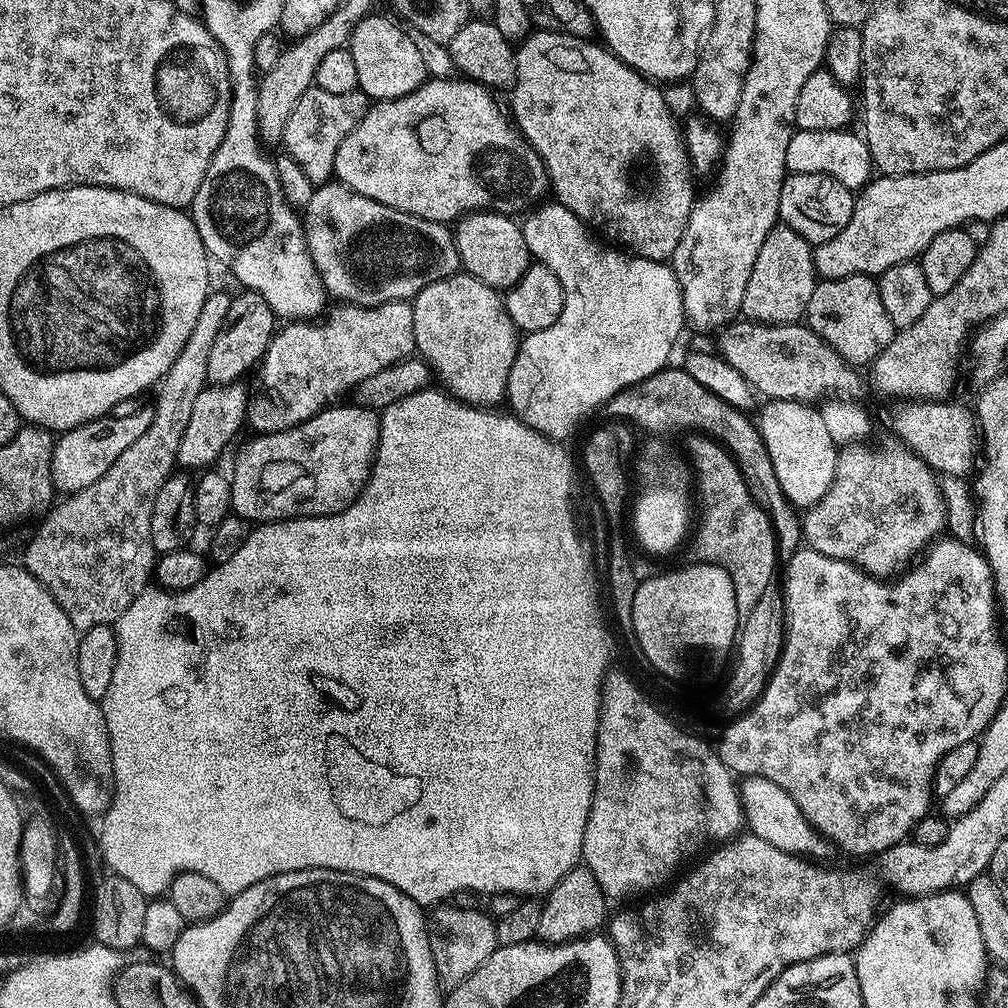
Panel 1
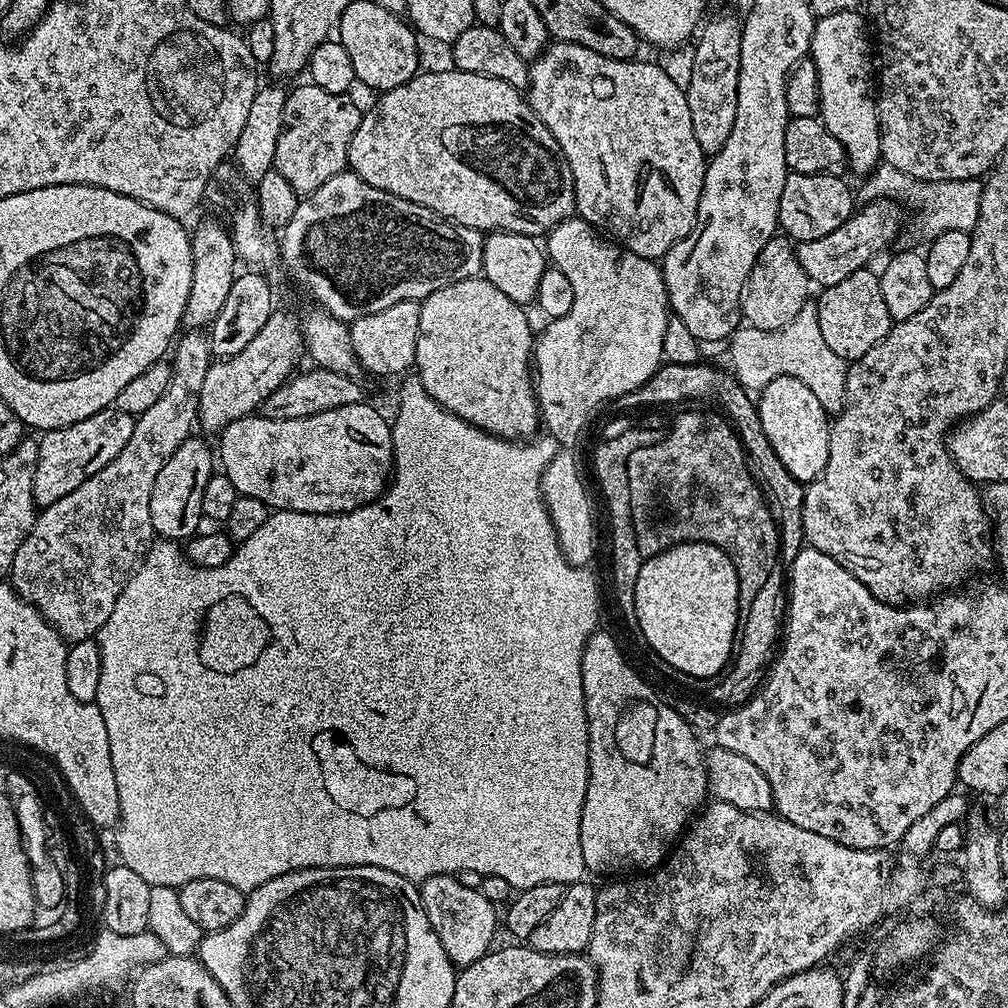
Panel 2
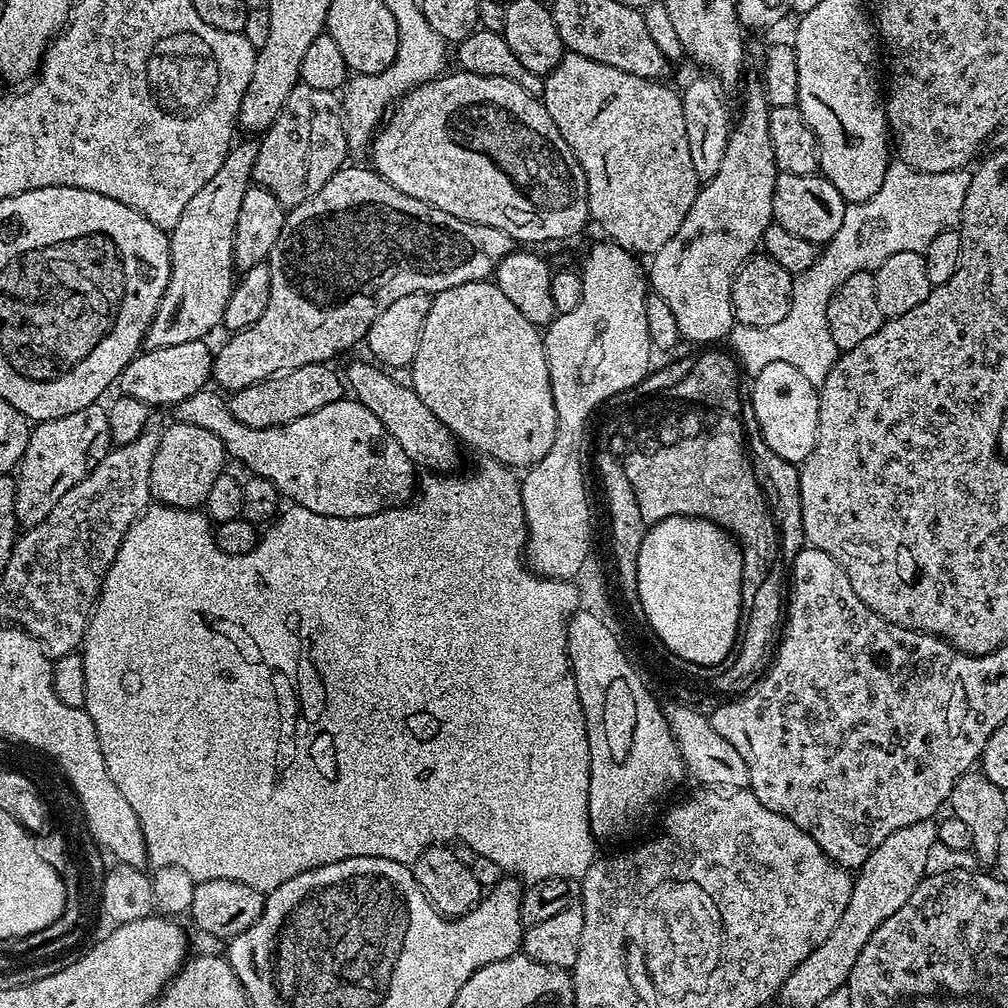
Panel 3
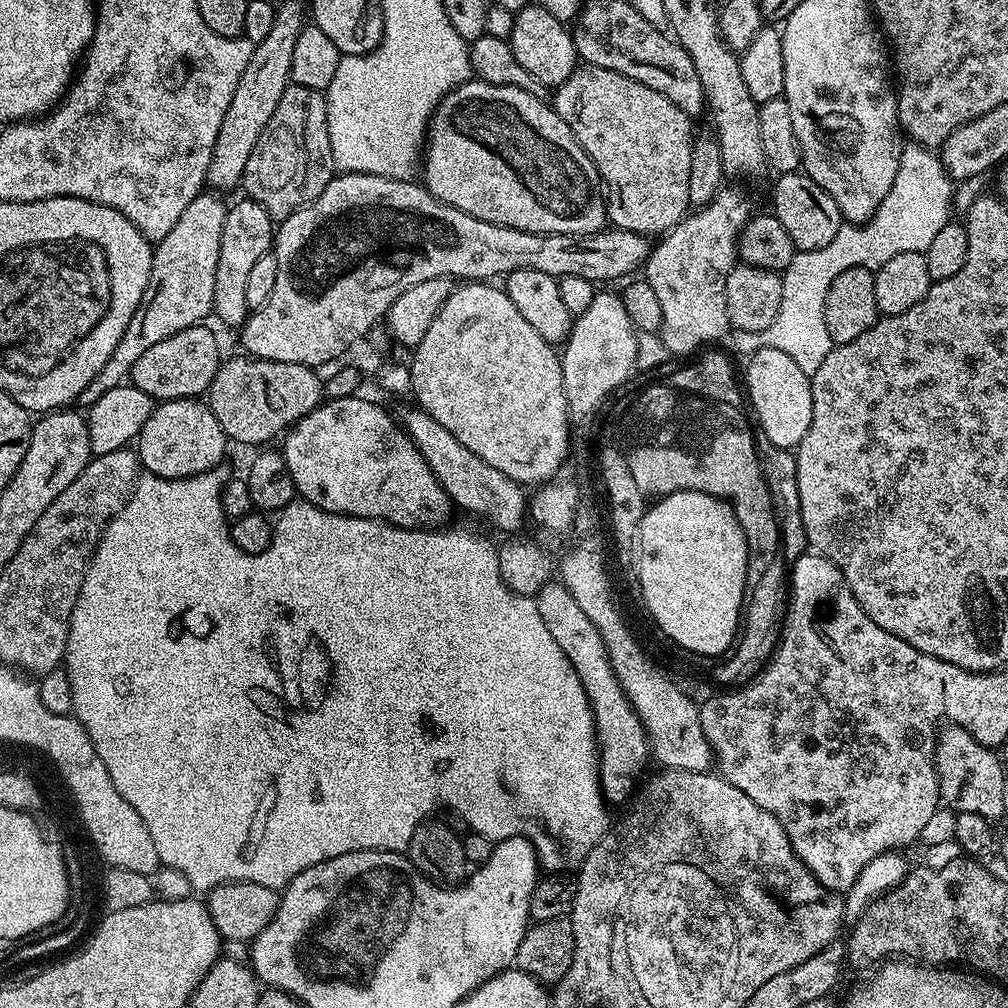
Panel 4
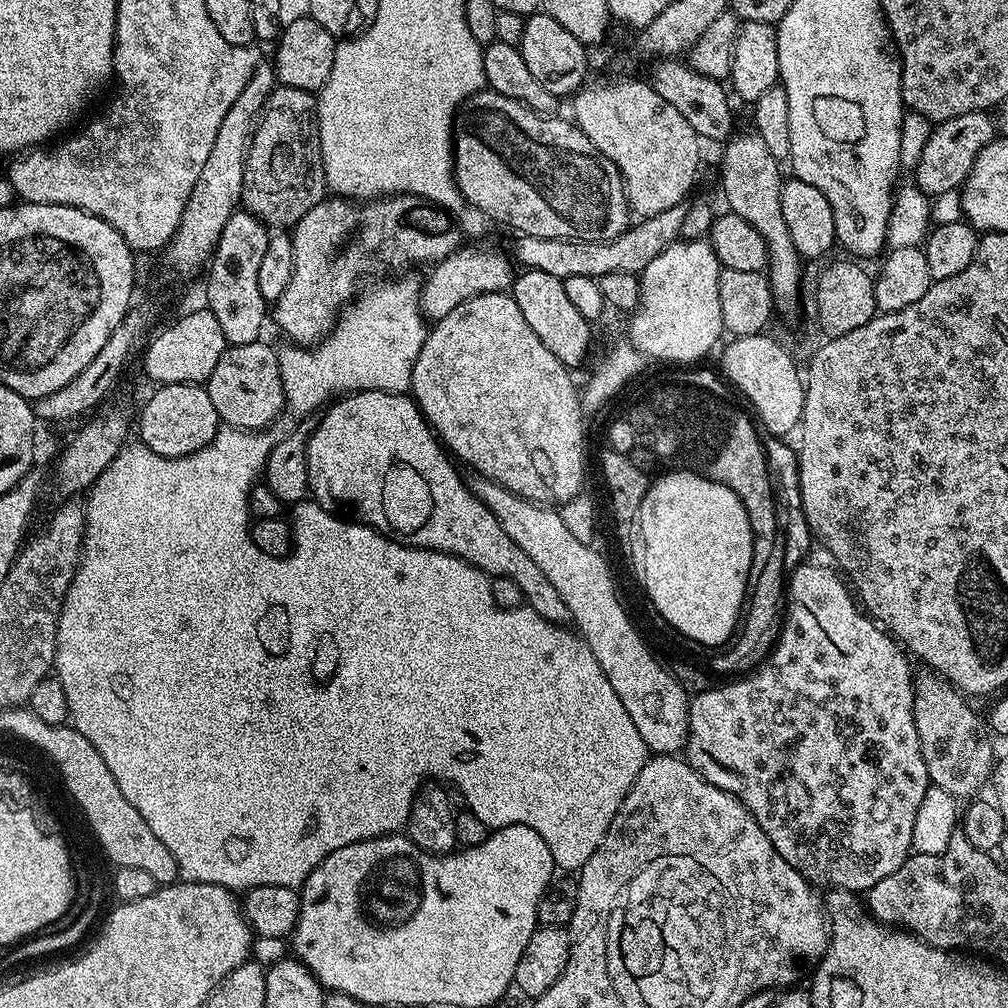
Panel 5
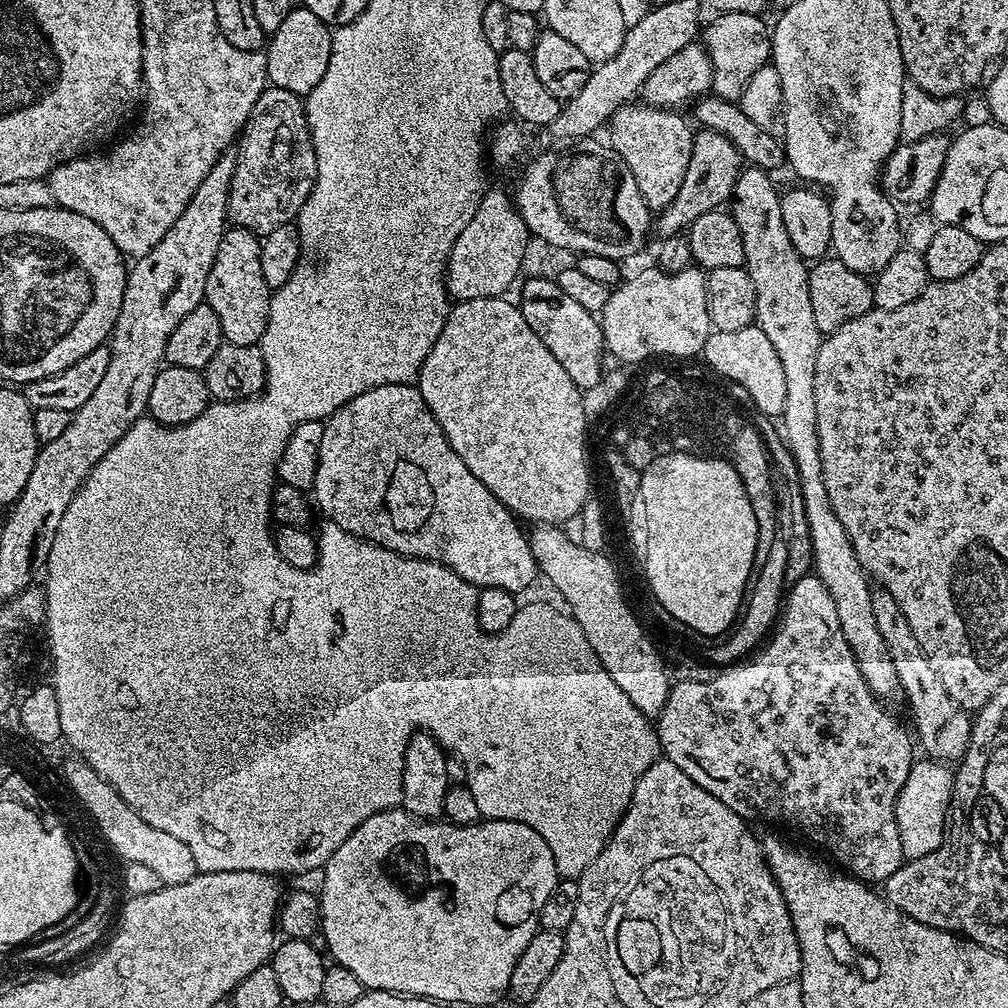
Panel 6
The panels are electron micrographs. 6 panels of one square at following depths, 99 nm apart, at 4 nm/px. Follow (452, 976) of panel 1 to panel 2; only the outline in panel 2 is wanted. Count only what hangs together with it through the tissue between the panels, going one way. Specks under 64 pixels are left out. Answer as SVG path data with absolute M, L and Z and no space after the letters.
M459 875L431 876L419 885L420 905L424 908L426 918L438 934L438 942L452 959L457 969L470 966L478 962L493 947L492 939L496 936L498 928L498 912L496 908L476 888L463 884Z

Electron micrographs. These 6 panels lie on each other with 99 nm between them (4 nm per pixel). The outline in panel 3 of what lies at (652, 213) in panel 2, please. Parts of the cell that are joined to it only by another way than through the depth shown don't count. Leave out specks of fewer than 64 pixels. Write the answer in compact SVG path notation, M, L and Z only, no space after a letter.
M574 52L564 55L558 66L544 77L542 99L546 110L586 174L589 217L611 243L633 254L662 250L678 234L678 226L690 214L690 206L694 206L694 198L702 187L698 174L694 174L690 145L686 142L681 93L666 84L602 65Z

